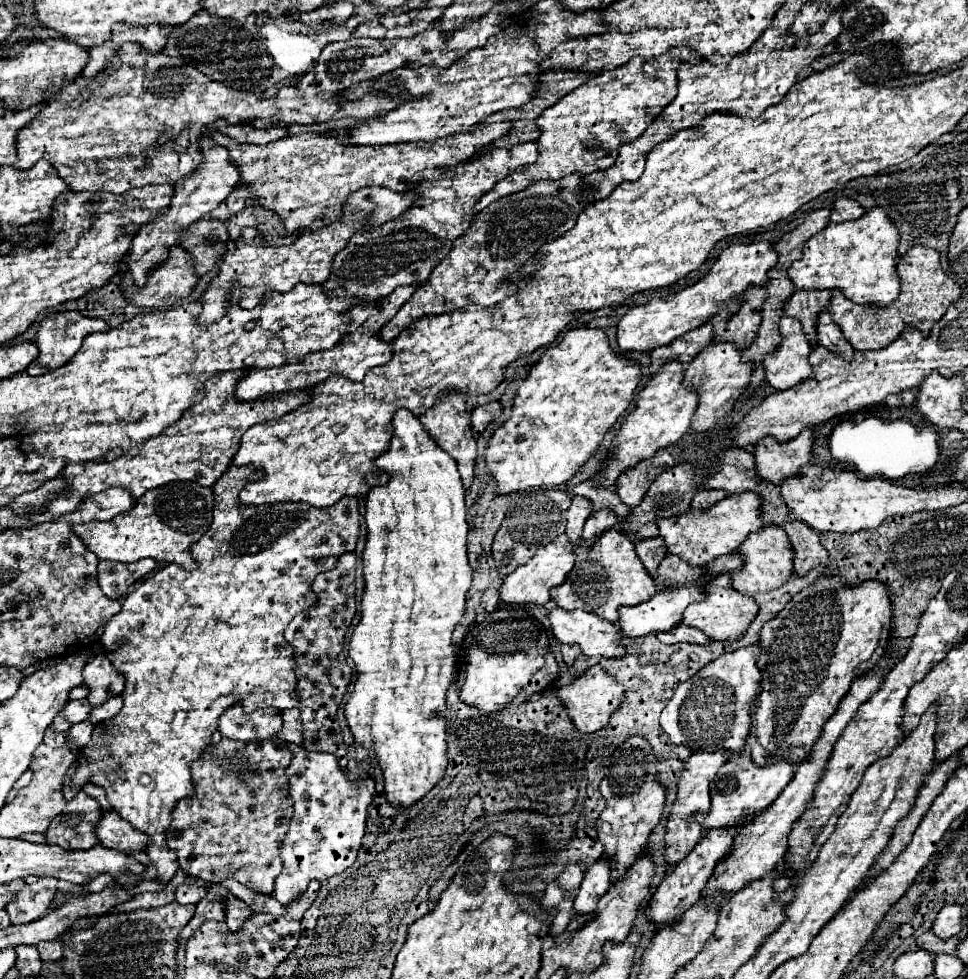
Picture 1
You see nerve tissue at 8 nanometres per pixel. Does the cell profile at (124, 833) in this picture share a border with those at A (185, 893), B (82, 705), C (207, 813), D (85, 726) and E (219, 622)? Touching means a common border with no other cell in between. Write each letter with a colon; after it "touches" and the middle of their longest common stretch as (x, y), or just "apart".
A: apart
B: apart
C: apart
D: apart
E: touches (133, 827)

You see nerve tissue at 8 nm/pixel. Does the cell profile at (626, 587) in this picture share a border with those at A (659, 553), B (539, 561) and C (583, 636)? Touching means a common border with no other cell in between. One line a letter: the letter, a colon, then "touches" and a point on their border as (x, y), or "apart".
A: touches (642, 562)
B: touches (566, 577)
C: touches (584, 610)

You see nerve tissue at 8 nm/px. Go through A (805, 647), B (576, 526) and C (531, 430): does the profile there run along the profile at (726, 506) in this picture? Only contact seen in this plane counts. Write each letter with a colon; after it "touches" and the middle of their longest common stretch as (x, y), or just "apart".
A: apart
B: apart
C: apart

